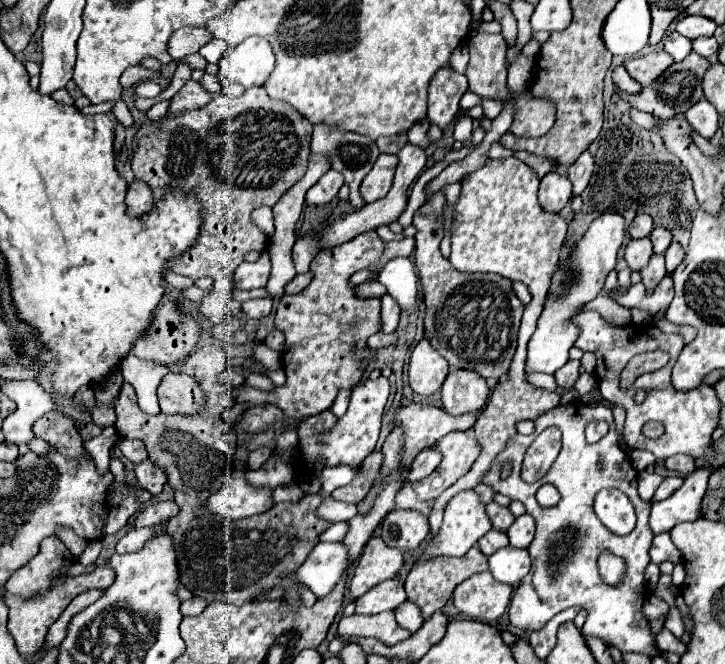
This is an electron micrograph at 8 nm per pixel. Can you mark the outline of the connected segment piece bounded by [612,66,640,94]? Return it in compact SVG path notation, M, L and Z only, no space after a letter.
M624 66L614 68L612 80L614 80L614 84L616 84L620 90L624 90L624 92L630 92L630 94L638 94L638 92L640 92L640 86L628 76L628 72L626 72Z

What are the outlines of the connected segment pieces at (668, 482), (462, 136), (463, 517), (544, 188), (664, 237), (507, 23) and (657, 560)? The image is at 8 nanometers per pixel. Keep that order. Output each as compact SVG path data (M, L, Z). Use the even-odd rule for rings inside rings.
M670 476L670 478L664 478L664 482L660 484L660 488L656 490L654 494L654 500L666 500L668 496L672 496L680 486L682 486L682 480L680 476Z
M458 114L454 122L454 134L452 134L454 140L460 140L462 144L466 144L470 140L470 134L472 134L472 118Z
M462 490L458 492L444 508L444 522L440 528L438 538L432 542L430 550L426 552L428 556L464 556L484 534L488 534L492 530L492 524L488 520L486 514L486 504L480 500L480 496L476 494L476 490Z
M548 172L540 180L538 200L544 210L560 212L570 198L572 198L572 184L566 176L562 176L558 172Z
M656 226L652 232L650 232L650 240L654 244L654 254L664 254L666 248L672 244L672 236L666 228L662 226Z
M490 2L490 10L494 12L494 18L502 24L502 36L508 46L514 46L516 42L516 18L508 4L502 2Z
M658 534L654 536L654 542L652 542L652 548L650 548L650 558L654 564L662 564L666 560L678 564L682 562L682 554L680 550L674 546L674 542L670 540L670 534Z

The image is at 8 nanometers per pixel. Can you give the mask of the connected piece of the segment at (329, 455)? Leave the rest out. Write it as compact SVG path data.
M380 376L378 380L364 380L364 384L355 386L351 390L348 412L336 422L336 426L322 436L310 436L300 442L302 462L322 458L328 468L336 464L348 464L358 470L362 460L376 446L378 434L380 434L380 422L382 422L382 414L384 414L384 406L386 406L389 394L390 383L384 376Z

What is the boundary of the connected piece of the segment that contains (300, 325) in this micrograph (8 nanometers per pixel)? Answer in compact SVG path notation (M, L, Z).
M376 230L364 232L364 234L356 236L354 240L348 240L346 244L320 250L310 266L310 270L314 272L314 278L308 284L308 288L304 288L300 294L292 294L292 296L284 294L280 298L280 304L276 310L276 328L280 332L284 332L284 336L286 336L286 348L282 352L282 364L284 364L284 372L288 378L286 384L274 388L272 392L260 392L256 388L236 388L236 390L232 390L232 396L238 402L248 402L252 406L266 404L266 402L278 404L290 420L300 420L329 409L340 390L350 390L360 380L362 362L372 358L372 354L366 350L366 340L368 340L368 336L376 334L380 328L380 298L370 298L370 300L356 298L354 288L348 284L348 278L356 270L362 270L364 266L370 266L376 262L384 264L390 256L410 256L412 252L414 252L414 238L404 238L400 242L384 244L378 238Z

